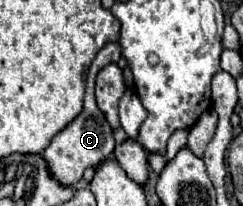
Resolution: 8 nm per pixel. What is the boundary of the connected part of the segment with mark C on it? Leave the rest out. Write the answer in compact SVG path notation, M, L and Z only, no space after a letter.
M107 43L99 53L97 57L93 59L91 63L91 69L89 69L89 75L87 75L87 91L85 91L85 99L83 99L83 111L75 117L75 121L71 121L61 133L57 133L53 137L53 141L49 143L49 147L45 149L43 157L49 165L49 171L51 175L63 183L63 185L73 185L77 183L81 177L83 177L83 171L87 167L97 167L101 165L103 161L107 161L115 149L115 139L113 139L113 131L105 119L105 115L99 111L97 103L95 103L95 95L93 95L93 87L95 87L95 75L101 67L109 65L109 63L115 63L119 61L121 57L121 47L117 43Z

